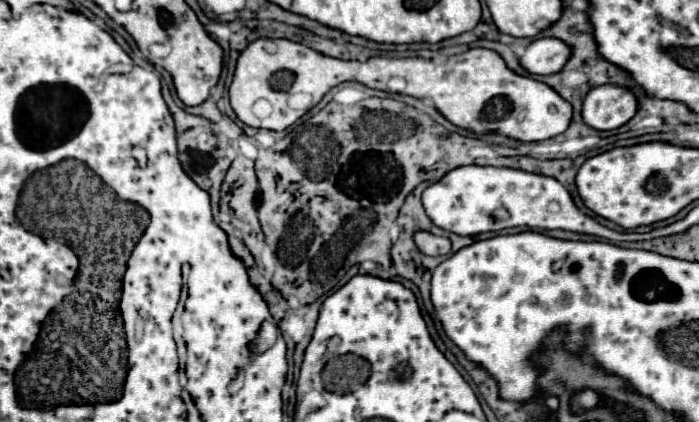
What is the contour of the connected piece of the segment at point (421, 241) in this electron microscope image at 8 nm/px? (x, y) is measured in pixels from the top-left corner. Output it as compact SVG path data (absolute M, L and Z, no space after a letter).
M418 232L414 236L418 248L428 254L428 256L440 256L440 254L448 254L450 252L450 238L442 238L442 236L434 236L428 232Z

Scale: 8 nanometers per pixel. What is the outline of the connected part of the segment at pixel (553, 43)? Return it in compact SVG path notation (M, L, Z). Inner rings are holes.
M538 38L524 50L524 54L520 56L520 64L530 74L554 74L562 70L568 58L570 46L566 46L562 40Z

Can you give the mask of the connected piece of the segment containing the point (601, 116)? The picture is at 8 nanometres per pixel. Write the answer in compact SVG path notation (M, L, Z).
M622 86L592 88L582 104L582 120L594 130L616 130L638 110L636 98Z

